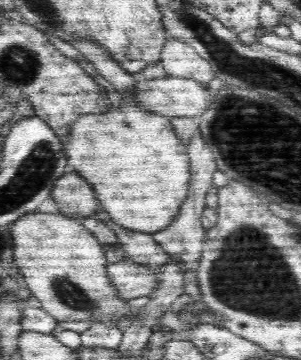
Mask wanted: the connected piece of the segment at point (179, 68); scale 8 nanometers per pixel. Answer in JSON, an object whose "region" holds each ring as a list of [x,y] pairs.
{"region":[[[169,37],[160,55],[160,63],[167,76],[188,78],[206,85],[214,80],[215,74],[210,63],[184,42]]]}

